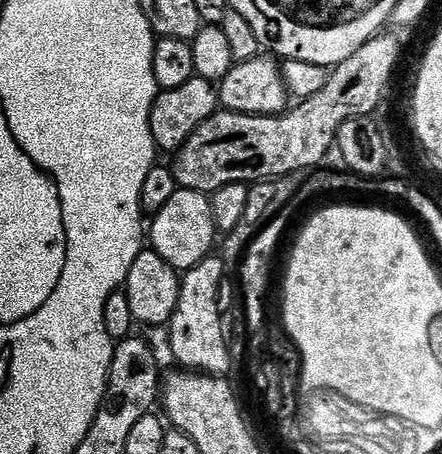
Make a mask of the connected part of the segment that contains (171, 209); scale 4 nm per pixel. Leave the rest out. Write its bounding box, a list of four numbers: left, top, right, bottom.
[147,189,219,273]

